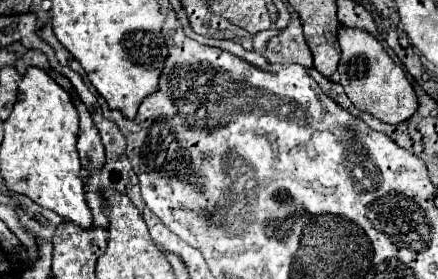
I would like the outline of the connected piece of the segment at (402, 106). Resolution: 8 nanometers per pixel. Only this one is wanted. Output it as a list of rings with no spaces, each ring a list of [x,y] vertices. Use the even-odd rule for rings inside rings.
[[[341,28],[339,30],[339,46],[341,46],[341,62],[339,62],[339,84],[345,88],[345,94],[349,100],[369,114],[373,114],[377,120],[385,124],[401,124],[409,120],[417,108],[417,96],[407,80],[401,66],[393,62],[393,58],[387,54],[387,50],[381,46],[379,40],[375,40],[365,30],[353,30],[353,28]]]

